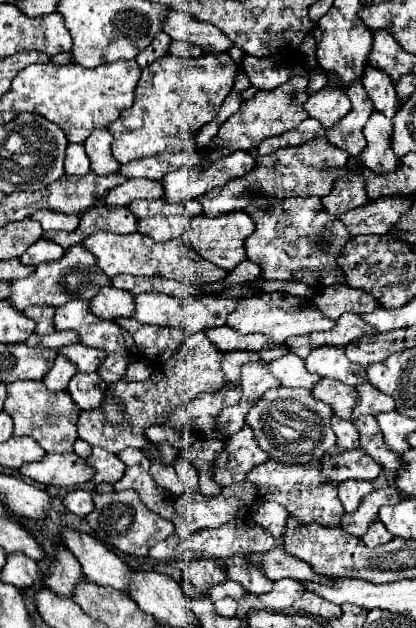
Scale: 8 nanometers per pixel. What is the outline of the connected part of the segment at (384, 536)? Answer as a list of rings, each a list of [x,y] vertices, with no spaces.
[[[378,519],[368,527],[366,535],[362,537],[364,545],[368,545],[368,547],[378,547],[378,545],[382,545],[382,543],[388,543],[390,539],[392,539],[392,535],[388,535],[386,527],[384,527]]]

